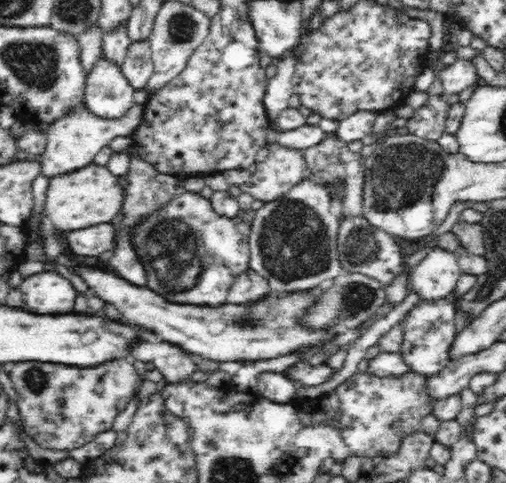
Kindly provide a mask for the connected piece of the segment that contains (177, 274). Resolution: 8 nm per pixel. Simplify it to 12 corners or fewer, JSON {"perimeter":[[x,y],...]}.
{"perimeter":[[186,189],[124,226],[154,290],[227,300],[250,223]]}

